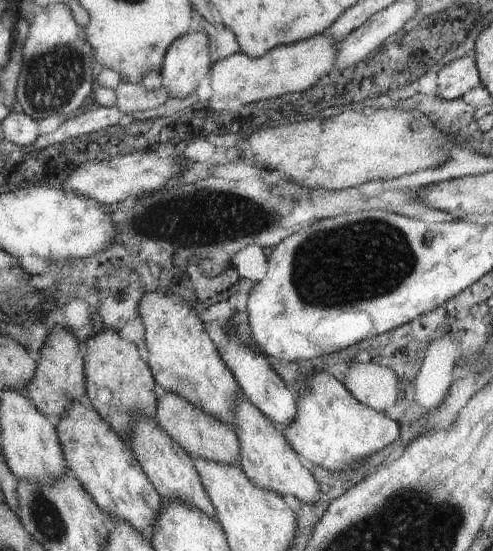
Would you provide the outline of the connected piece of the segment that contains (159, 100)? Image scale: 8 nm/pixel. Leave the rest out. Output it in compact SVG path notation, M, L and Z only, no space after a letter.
M122 82L114 90L115 94L117 94L117 100L115 101L117 110L121 110L126 116L130 113L145 112L159 108L171 98L165 92L163 86L159 86L157 90L147 90L142 82L137 82L137 84Z

